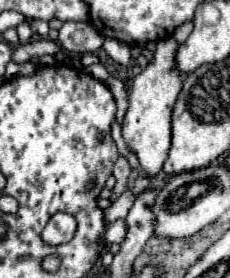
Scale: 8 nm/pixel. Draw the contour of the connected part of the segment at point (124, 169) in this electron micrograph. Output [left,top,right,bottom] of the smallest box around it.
[110,157,130,201]

